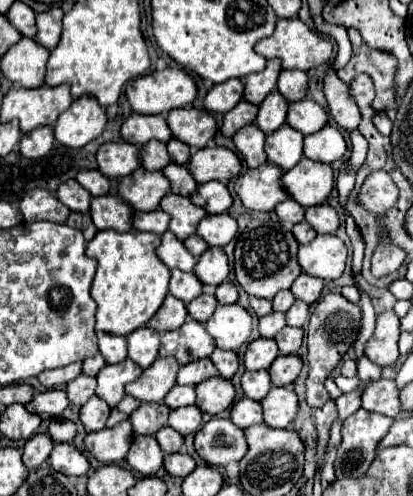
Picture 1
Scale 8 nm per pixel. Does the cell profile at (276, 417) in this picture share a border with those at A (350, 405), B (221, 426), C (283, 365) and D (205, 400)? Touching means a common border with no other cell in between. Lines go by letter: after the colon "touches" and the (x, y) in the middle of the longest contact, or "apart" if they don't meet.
A: apart
B: apart
C: touches (282, 386)
D: apart

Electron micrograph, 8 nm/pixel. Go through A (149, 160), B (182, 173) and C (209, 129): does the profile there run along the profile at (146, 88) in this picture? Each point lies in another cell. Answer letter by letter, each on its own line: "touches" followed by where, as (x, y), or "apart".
A: apart
B: apart
C: touches (176, 108)

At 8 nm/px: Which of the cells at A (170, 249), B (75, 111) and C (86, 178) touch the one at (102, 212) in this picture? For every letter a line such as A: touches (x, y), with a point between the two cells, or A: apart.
A: apart
B: apart
C: touches (99, 195)

